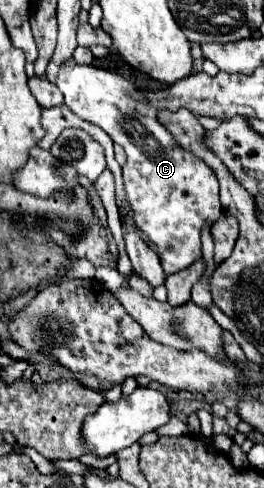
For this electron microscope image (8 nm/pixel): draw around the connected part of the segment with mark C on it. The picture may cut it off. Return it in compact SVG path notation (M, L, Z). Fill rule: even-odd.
M70 59L60 69L56 87L62 91L64 103L72 113L76 113L78 117L82 117L88 123L98 125L100 129L104 129L110 135L110 139L114 143L124 147L128 161L122 167L122 175L124 175L124 189L126 189L126 195L132 205L134 221L140 227L140 231L146 233L146 237L156 245L164 273L172 275L172 273L178 273L182 269L190 267L192 263L196 263L200 259L202 229L206 225L212 227L214 221L222 215L222 205L220 205L220 197L218 197L220 185L218 185L214 171L200 157L196 157L194 153L184 149L172 137L172 133L158 121L158 117L156 117L158 111L152 109L152 105L148 105L148 101L140 101L138 99L140 91L122 75L112 73L108 69L92 67L92 65L78 65L74 59Z

